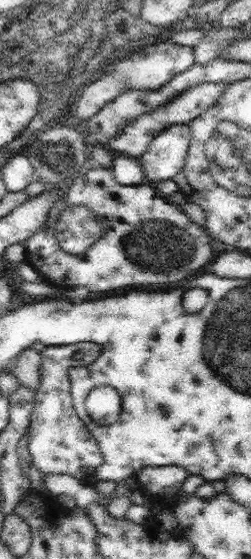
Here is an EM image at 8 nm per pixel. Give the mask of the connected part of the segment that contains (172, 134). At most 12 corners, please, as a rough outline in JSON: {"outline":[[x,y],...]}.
{"outline":[[189,123],[159,132],[139,157],[145,182],[174,178],[186,162]]}

